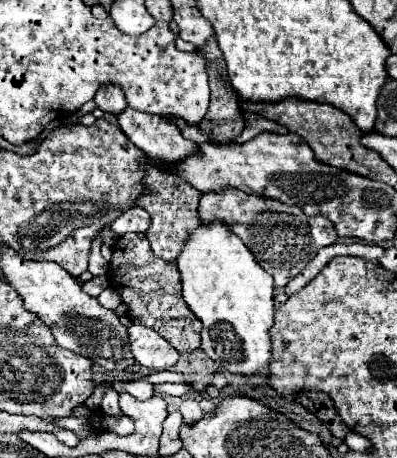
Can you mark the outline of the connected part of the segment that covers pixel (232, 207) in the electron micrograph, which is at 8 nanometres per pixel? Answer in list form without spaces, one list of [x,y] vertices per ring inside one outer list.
[[[240,189],[204,193],[198,213],[202,217],[202,223],[210,225],[212,221],[220,221],[230,231],[234,231],[252,251],[258,265],[274,277],[276,289],[284,289],[286,283],[296,277],[322,247],[338,243],[338,233],[334,225],[326,221],[326,217],[308,217],[296,205],[290,207],[274,199],[248,195]]]

